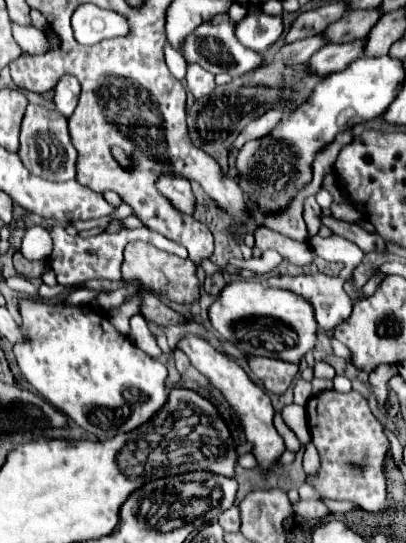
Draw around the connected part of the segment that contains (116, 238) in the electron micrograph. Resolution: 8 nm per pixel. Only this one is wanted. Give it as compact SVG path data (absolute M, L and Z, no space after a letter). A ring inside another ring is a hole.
M57 225L48 226L52 241L53 251L48 257L48 265L50 269L56 273L56 279L58 283L62 285L82 285L82 283L88 283L92 279L108 279L108 281L120 281L122 279L122 251L126 247L126 243L130 241L146 241L158 249L164 249L166 253L174 253L178 257L188 257L188 251L166 239L164 235L158 235L154 231L148 231L146 227L138 227L138 229L130 229L130 231L118 231L118 233L102 233L102 235L96 235L92 239L61 239L61 227Z

